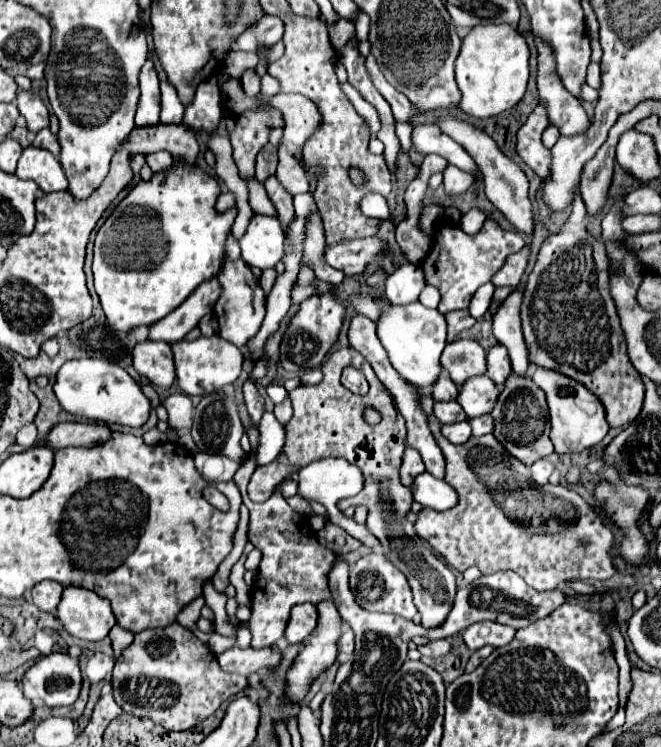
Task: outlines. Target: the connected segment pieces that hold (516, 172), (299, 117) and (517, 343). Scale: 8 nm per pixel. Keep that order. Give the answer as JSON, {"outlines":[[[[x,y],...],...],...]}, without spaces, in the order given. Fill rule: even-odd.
{"outlines":[[[[440,117],[438,119],[440,129],[450,135],[454,141],[458,141],[468,155],[476,161],[476,165],[480,167],[482,175],[484,175],[484,189],[486,189],[486,197],[504,213],[504,217],[522,233],[532,235],[534,233],[534,213],[532,213],[532,203],[528,197],[528,177],[520,171],[520,167],[510,161],[506,155],[502,155],[502,151],[496,147],[494,139],[488,137],[484,131],[474,129],[472,125],[468,125],[466,121],[454,119],[454,117]]],[[[278,93],[270,97],[272,105],[284,113],[286,129],[284,139],[292,143],[296,149],[302,149],[306,141],[314,135],[314,131],[320,127],[320,111],[318,105],[304,97],[304,95],[292,95],[292,93]]],[[[520,283],[496,309],[496,315],[492,315],[492,333],[508,349],[510,361],[512,361],[512,371],[526,375],[528,373],[528,355],[526,355],[526,345],[522,339],[522,329],[520,329],[520,303],[522,303],[522,293],[524,285]]]]}

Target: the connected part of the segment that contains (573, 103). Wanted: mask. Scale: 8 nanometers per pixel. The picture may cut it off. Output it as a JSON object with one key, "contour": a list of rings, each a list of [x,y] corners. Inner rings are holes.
{"contour":[[[536,41],[538,47],[538,95],[540,101],[548,107],[550,123],[554,123],[562,135],[584,133],[590,125],[586,111],[580,101],[572,97],[560,77],[556,77],[552,69],[552,51],[542,41]]]}

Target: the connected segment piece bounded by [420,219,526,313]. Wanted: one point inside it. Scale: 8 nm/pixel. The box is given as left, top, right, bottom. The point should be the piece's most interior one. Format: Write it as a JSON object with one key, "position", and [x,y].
{"position":[458,263]}

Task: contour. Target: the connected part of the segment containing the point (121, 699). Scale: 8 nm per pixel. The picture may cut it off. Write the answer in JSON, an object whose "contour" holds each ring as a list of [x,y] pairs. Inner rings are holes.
{"contour":[[[180,623],[164,629],[144,629],[136,633],[132,645],[126,647],[116,659],[112,685],[114,699],[122,707],[122,711],[138,717],[148,717],[168,731],[184,731],[192,725],[198,725],[200,721],[210,717],[226,699],[248,687],[246,677],[236,673],[224,673],[224,669],[216,661],[216,655],[206,647],[206,643],[202,643],[192,631],[184,629]],[[138,677],[158,681],[150,681],[152,687],[138,685],[130,691],[122,691],[122,681]]]}

